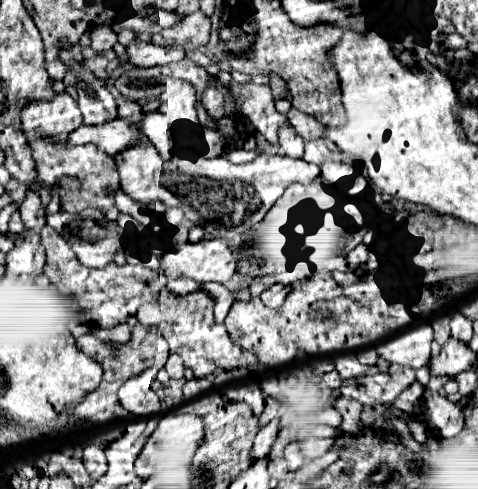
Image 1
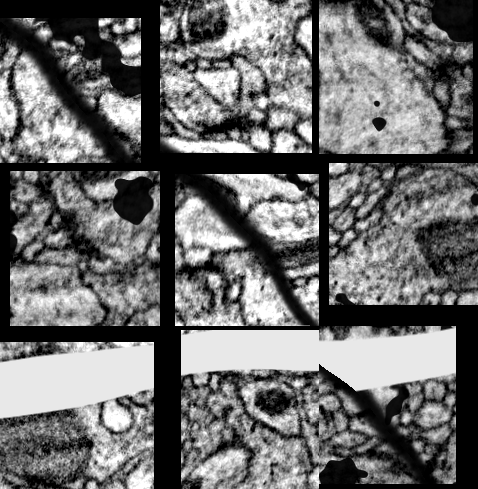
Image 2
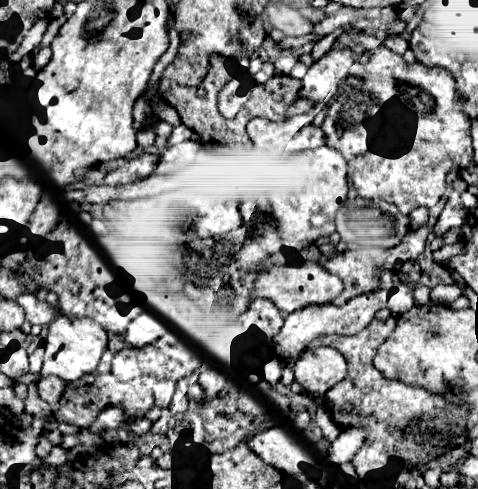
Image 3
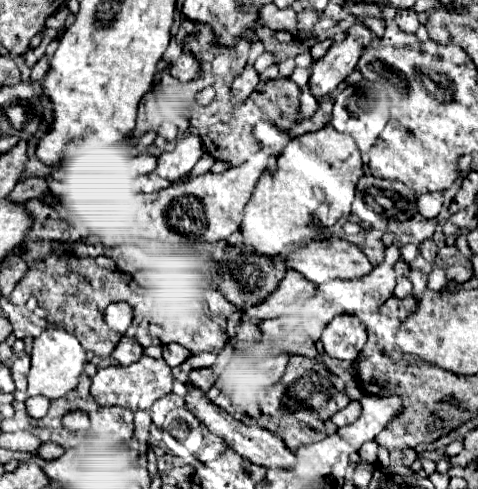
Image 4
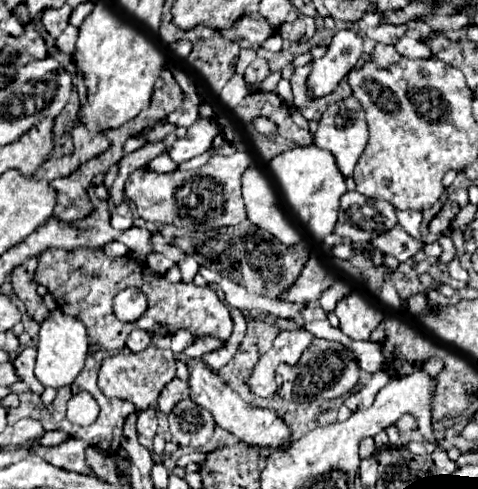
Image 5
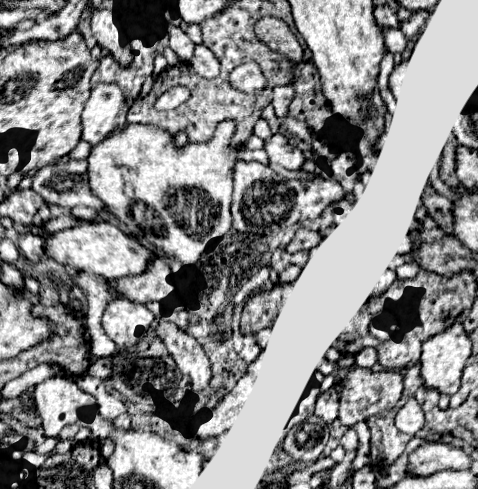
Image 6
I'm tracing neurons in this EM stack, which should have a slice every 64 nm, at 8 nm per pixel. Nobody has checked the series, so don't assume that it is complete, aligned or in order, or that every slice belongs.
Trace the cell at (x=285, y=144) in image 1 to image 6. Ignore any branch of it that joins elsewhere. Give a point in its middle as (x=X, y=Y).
(x=281, y=153)

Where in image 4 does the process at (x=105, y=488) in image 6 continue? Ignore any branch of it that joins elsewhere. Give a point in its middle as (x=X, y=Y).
(x=361, y=476)

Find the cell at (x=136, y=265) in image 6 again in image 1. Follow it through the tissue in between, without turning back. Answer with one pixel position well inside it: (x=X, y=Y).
(x=209, y=261)

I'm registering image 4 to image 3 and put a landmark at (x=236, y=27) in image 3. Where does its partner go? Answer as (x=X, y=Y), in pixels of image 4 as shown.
(x=238, y=29)

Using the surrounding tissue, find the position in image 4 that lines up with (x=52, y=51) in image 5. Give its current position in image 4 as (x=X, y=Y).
(x=32, y=72)

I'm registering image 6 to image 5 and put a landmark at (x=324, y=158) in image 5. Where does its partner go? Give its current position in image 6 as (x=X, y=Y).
(x=113, y=130)

